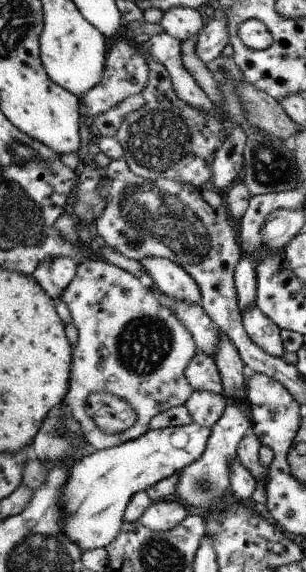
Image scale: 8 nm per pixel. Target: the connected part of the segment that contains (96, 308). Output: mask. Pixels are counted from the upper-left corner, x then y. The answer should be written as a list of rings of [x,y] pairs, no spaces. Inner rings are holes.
[[[102,260],[84,261],[78,264],[73,281],[59,301],[67,305],[78,329],[69,393],[60,407],[71,411],[93,450],[106,450],[141,438],[155,417],[189,401],[195,389],[184,381],[181,371],[195,357],[197,345],[173,311],[159,303],[146,278]],[[99,391],[125,399],[133,407],[137,423],[123,433],[103,433],[85,413],[85,399]]]

